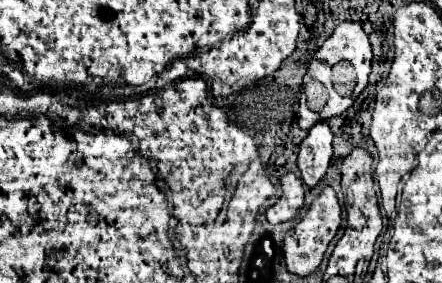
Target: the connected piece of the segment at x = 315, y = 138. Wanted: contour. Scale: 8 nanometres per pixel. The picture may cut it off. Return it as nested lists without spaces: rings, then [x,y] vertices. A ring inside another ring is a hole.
[[[320,121],[308,131],[300,145],[296,163],[302,173],[302,181],[310,187],[320,183],[328,169],[330,159],[332,159],[332,131],[324,121]]]

